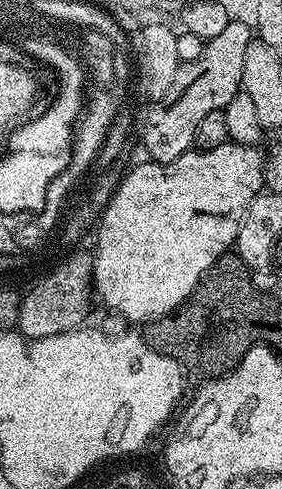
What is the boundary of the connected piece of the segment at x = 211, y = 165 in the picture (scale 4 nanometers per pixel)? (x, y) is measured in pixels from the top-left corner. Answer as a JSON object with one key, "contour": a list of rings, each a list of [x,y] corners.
{"contour":[[[219,145],[213,149],[201,149],[183,153],[178,159],[161,165],[160,162],[151,159],[145,160],[145,165],[136,165],[128,174],[119,178],[114,195],[110,203],[105,207],[104,213],[100,216],[98,230],[100,234],[96,237],[96,253],[92,257],[92,287],[94,297],[100,301],[112,313],[125,317],[128,321],[144,321],[151,323],[158,317],[164,317],[172,313],[179,305],[194,291],[196,284],[202,279],[205,273],[218,258],[233,248],[236,232],[240,226],[240,219],[244,216],[250,199],[254,199],[265,188],[264,183],[264,159],[265,154],[254,145]]]}

